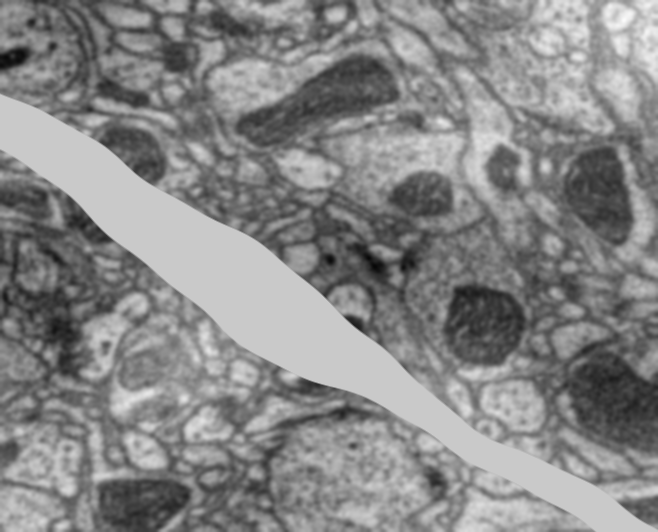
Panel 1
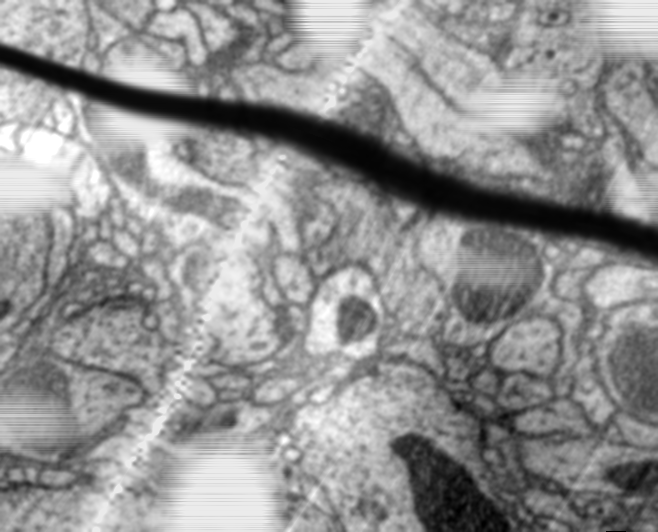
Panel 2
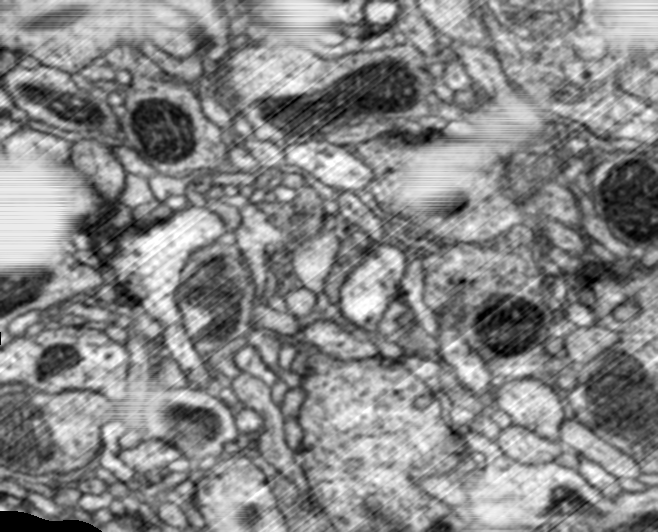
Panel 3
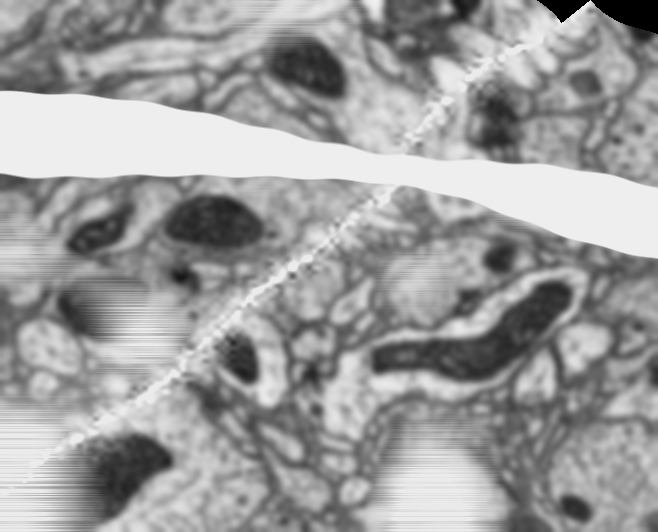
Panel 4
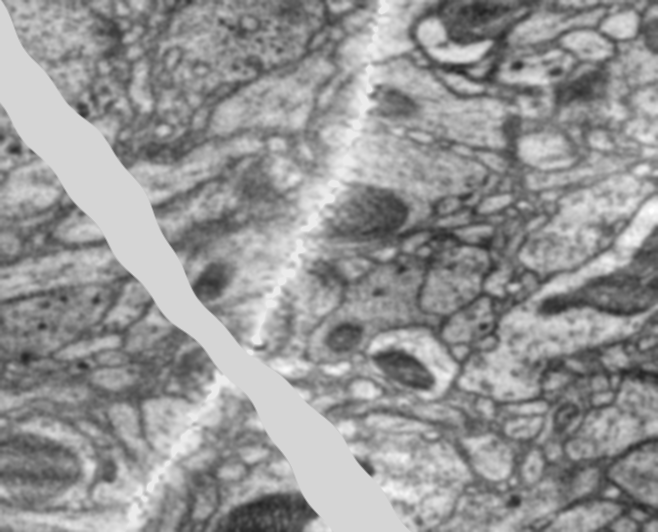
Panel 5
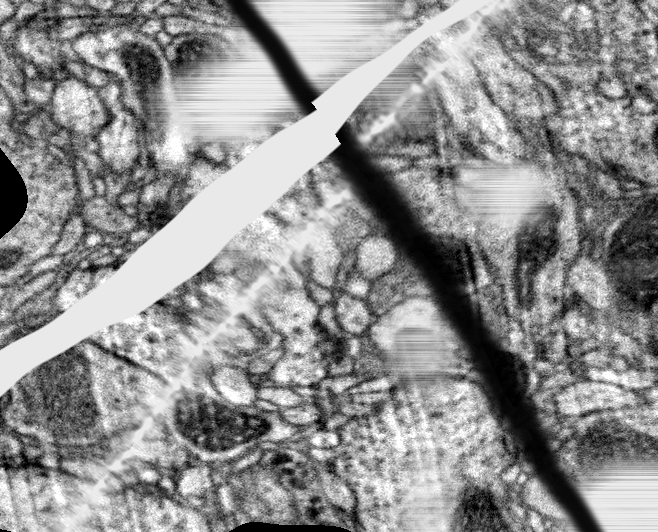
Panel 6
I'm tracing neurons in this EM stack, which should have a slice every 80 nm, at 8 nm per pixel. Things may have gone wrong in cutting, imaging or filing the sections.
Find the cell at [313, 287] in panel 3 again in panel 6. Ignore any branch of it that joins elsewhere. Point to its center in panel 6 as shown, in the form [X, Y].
[373, 256]

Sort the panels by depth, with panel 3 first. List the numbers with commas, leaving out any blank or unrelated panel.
3, 1, 6, 2, 4, 5

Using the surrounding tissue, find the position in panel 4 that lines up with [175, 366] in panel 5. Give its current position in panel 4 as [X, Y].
[59, 291]

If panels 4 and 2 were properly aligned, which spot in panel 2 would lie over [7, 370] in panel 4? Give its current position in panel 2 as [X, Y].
[560, 380]

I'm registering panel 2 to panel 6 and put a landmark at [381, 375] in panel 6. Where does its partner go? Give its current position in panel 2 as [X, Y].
[325, 351]

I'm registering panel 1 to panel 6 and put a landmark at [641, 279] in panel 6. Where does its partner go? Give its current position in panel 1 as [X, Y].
[607, 216]

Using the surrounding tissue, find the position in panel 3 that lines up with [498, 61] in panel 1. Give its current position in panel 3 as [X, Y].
[539, 67]

